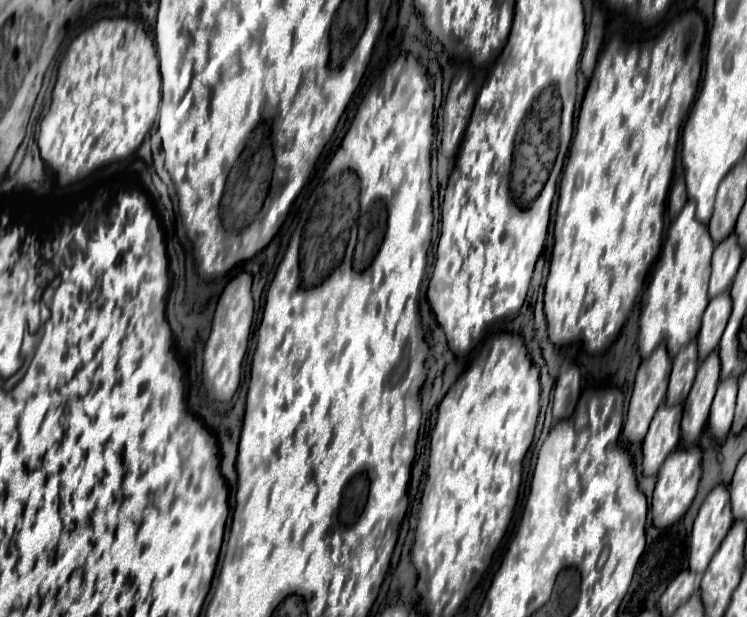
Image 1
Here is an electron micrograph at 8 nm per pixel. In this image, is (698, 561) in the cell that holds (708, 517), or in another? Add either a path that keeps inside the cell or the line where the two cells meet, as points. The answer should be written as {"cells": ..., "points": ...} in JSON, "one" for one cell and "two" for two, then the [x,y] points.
{"cells":"one","points":[[706,538]]}

